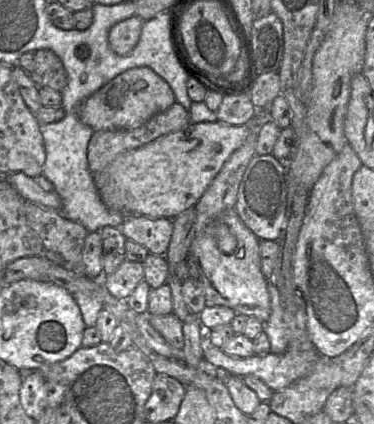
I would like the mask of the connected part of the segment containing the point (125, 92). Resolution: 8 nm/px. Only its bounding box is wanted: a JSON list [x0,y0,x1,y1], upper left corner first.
[77,67,176,131]

